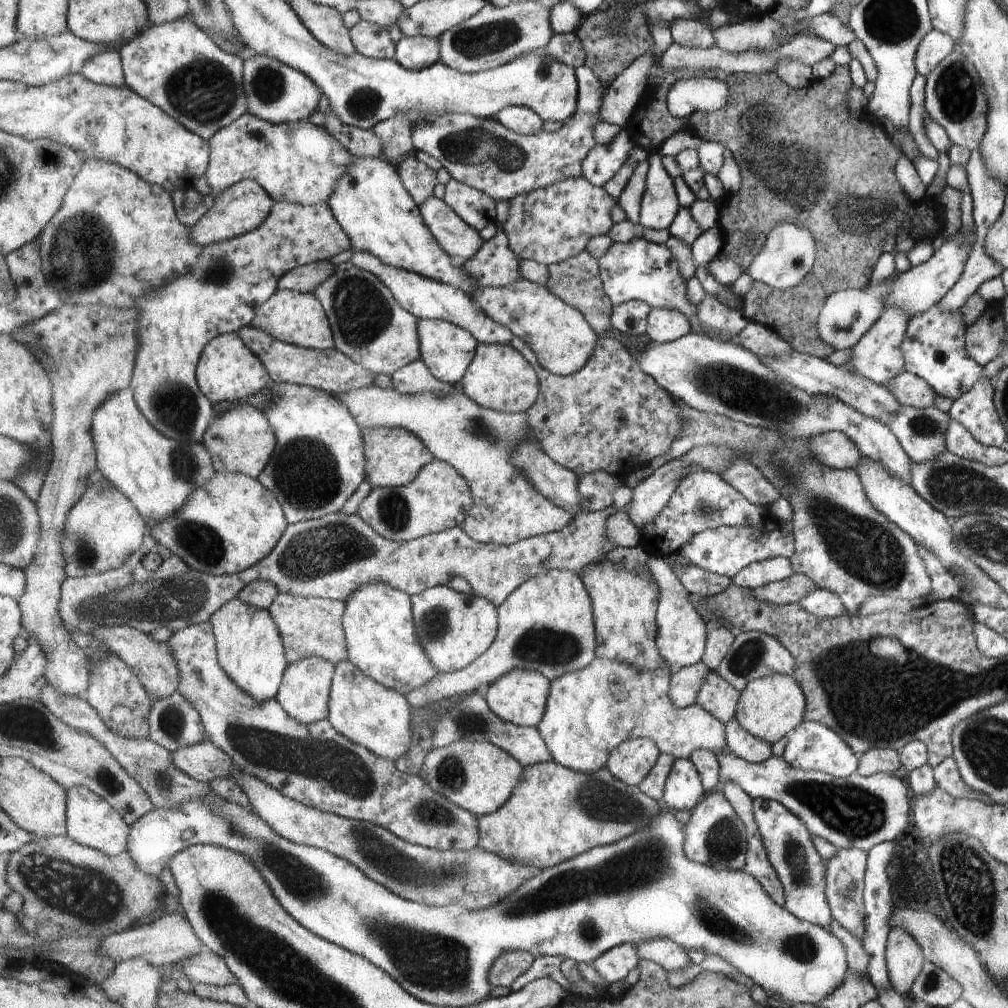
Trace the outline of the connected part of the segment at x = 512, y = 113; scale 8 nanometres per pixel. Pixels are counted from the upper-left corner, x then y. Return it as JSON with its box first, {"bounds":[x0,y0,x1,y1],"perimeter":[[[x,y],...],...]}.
{"bounds":[495,107,544,135],"perimeter":[[[507,107],[497,114],[495,119],[520,135],[536,135],[544,128],[544,120],[527,107]]]}

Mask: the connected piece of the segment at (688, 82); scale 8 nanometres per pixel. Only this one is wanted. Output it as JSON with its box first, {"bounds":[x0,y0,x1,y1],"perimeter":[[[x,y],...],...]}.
{"bounds":[667,75,727,119],"perimeter":[[[693,75],[690,79],[679,78],[674,83],[667,97],[667,106],[674,118],[688,119],[697,111],[722,107],[727,99],[725,82]]]}

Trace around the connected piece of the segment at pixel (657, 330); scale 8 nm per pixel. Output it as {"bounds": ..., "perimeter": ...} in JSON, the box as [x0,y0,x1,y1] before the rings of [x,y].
{"bounds":[647,309,691,343],"perimeter":[[[653,309],[650,312],[647,336],[655,343],[668,343],[691,333],[689,319],[680,312]]]}

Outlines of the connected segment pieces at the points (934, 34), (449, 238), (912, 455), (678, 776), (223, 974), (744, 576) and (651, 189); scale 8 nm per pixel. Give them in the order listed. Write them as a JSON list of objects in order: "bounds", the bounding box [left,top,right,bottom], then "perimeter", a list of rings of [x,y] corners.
[{"bounds":[913,28,955,76],"perimeter":[[[932,28],[919,41],[915,51],[913,62],[916,74],[927,76],[955,48],[949,36]]]},{"bounds":[419,198,483,261],"perimeter":[[[428,198],[419,210],[431,234],[457,261],[466,261],[482,249],[483,238],[476,228],[467,224],[443,199]]]},{"bounds":[887,405,949,465],"perimeter":[[[901,405],[887,427],[910,462],[921,465],[947,451],[944,434],[949,419],[947,413],[933,406],[916,409]]]},{"bounds":[665,759,705,811],"perimeter":[[[677,759],[666,782],[665,802],[675,811],[690,811],[705,794],[691,759]]]},{"bounds":[177,949,239,987],"perimeter":[[[208,949],[179,962],[177,965],[182,968],[181,971],[192,984],[224,987],[239,983],[234,971],[227,966],[225,959]]]},{"bounds":[731,557,793,591],"perimeter":[[[773,557],[772,559],[748,564],[731,580],[734,585],[745,587],[751,591],[769,583],[785,580],[793,573],[789,559]]]},{"bounds":[640,153,682,231],"perimeter":[[[652,153],[642,200],[640,223],[647,229],[662,231],[669,229],[682,208],[674,178],[663,166],[663,155]]]}]

